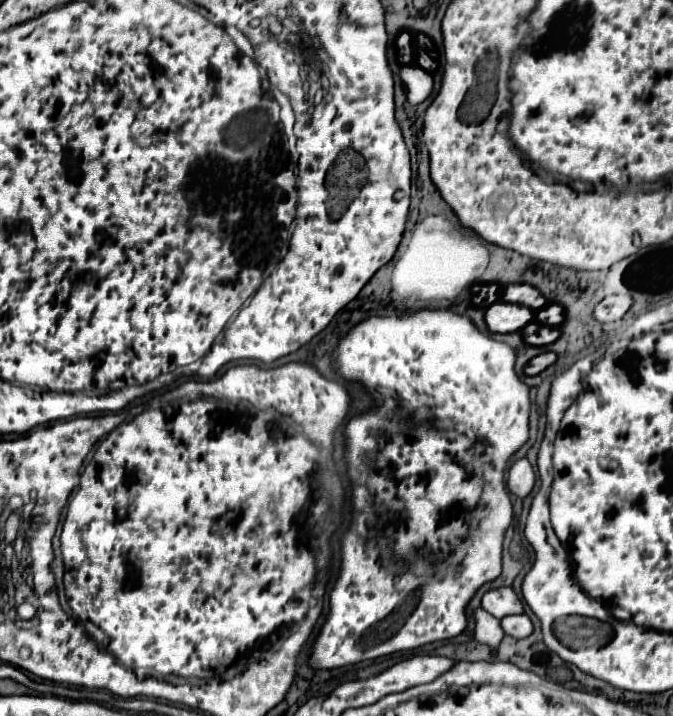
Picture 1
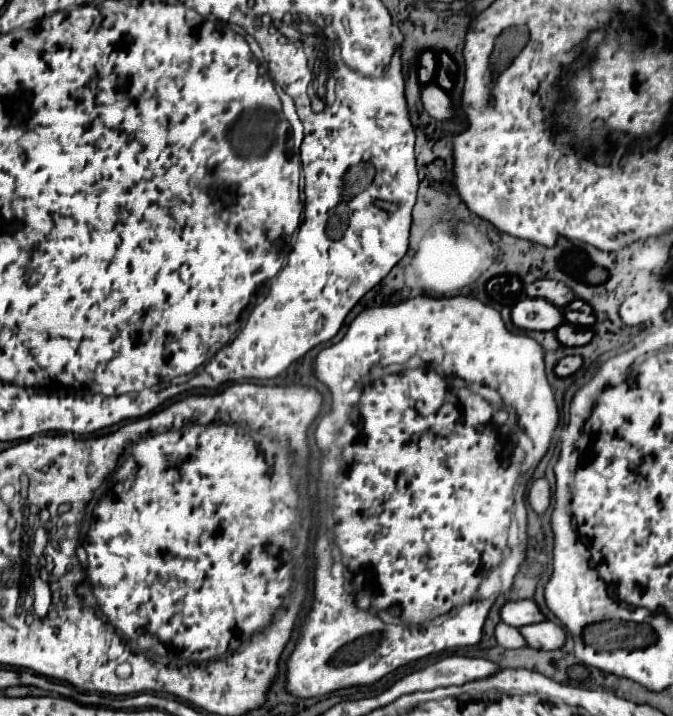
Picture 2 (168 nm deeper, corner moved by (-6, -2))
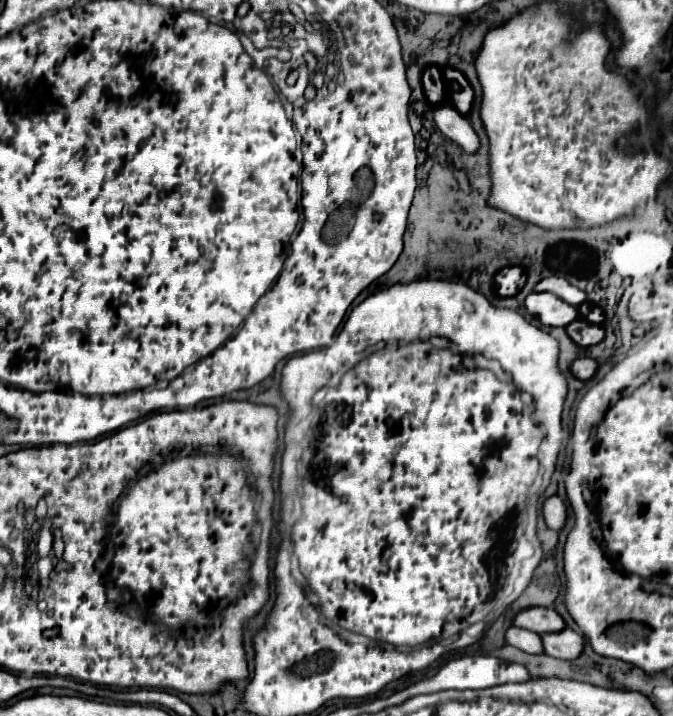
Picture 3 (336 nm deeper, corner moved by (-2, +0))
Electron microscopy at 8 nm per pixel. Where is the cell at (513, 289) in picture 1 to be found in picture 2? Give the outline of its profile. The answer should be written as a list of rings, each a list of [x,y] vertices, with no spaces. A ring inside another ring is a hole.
[[[536,280],[528,286],[524,286],[524,294],[528,298],[544,298],[544,300],[552,302],[556,308],[562,308],[574,300],[572,290],[556,280]]]

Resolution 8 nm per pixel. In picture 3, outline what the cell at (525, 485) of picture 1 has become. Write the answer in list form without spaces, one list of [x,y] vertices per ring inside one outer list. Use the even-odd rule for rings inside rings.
[[[552,496],[544,502],[544,518],[546,518],[546,524],[548,528],[560,532],[564,526],[566,526],[566,520],[568,520],[568,508],[566,508],[566,502],[558,496]]]

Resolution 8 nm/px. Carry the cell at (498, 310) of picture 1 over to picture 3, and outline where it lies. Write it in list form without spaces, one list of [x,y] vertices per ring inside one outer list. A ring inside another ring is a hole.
[[[532,292],[526,298],[526,310],[536,316],[544,326],[568,326],[578,318],[578,308],[566,304],[554,294]]]

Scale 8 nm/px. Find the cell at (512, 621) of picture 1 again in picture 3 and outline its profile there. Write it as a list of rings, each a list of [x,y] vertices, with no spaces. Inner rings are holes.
[[[570,628],[558,634],[542,634],[542,640],[546,654],[560,660],[576,660],[584,650],[584,636]]]

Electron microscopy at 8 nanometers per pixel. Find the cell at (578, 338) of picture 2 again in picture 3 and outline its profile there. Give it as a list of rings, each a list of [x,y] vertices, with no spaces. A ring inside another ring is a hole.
[[[584,318],[572,322],[566,326],[566,332],[568,336],[578,344],[578,346],[594,346],[598,342],[604,340],[604,328],[600,324],[590,324],[590,322],[584,322]]]

